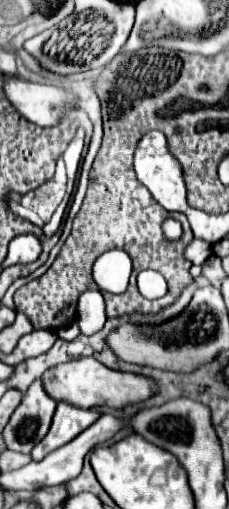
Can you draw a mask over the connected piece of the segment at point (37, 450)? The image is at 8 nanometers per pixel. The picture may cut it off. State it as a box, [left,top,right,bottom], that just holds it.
[30,402,100,462]

